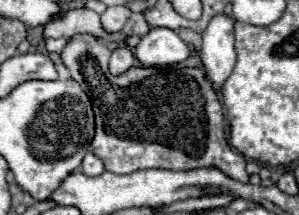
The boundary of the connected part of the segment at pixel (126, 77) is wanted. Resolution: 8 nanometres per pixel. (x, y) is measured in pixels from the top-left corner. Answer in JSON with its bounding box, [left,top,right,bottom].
[60,34,248,182]

